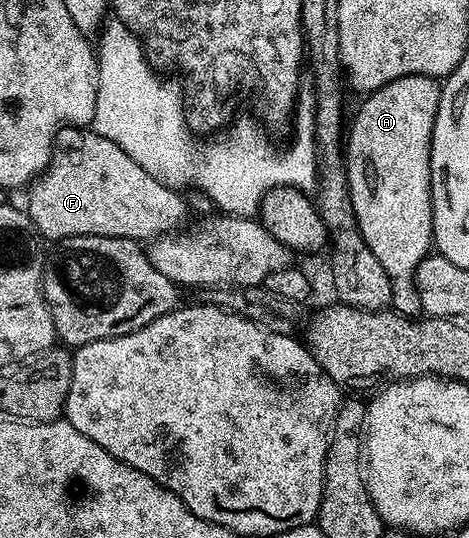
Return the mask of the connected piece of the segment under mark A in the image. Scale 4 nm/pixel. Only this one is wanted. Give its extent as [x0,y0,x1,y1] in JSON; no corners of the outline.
[344,76,442,299]

